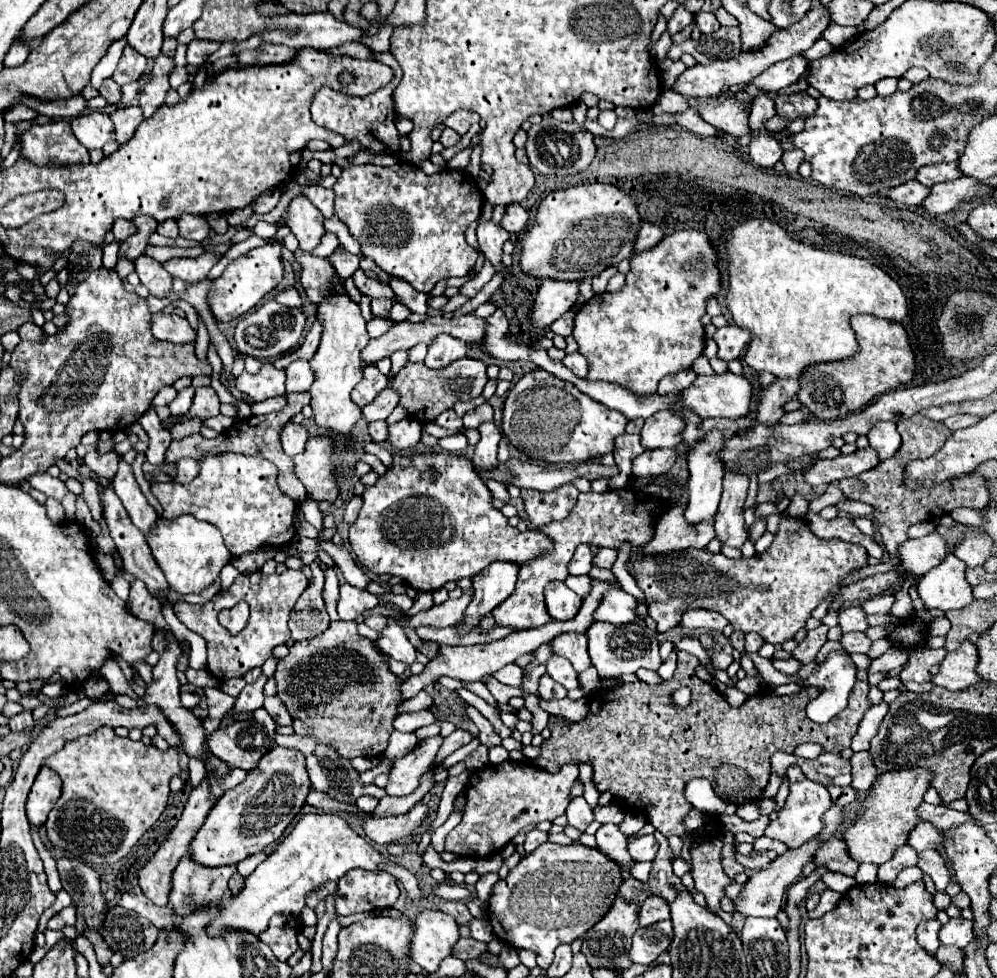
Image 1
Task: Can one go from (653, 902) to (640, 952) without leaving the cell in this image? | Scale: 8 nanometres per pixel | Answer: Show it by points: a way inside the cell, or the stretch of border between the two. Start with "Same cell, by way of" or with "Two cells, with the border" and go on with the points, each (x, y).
Two cells, with the border (640, 927), (650, 926), (656, 924), (657, 922), (662, 922), (670, 919)

